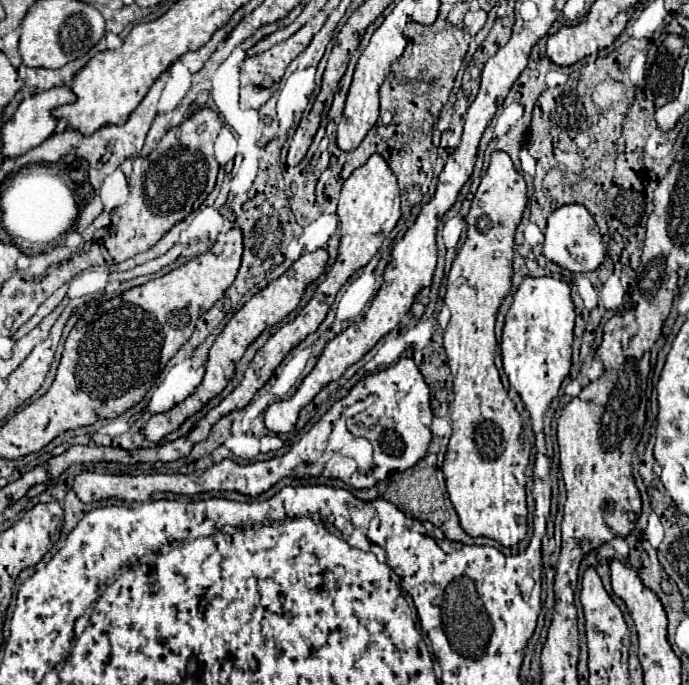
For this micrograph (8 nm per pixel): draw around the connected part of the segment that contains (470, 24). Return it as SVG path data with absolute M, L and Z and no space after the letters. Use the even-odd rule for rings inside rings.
M469 11L465 15L465 23L463 23L463 31L469 33L469 35L475 35L479 29L483 29L485 25L485 19L487 19L487 13L485 11Z

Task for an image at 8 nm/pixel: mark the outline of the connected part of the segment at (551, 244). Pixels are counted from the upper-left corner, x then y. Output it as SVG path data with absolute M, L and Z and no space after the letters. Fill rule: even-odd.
M579 203L563 205L549 215L547 229L545 229L545 241L543 241L543 255L549 261L553 261L573 273L595 271L603 263L605 249L603 249L603 241L601 241L601 233L585 205L579 205Z

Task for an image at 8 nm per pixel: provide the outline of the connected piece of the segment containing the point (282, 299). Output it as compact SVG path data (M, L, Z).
M317 249L317 251L313 251L313 253L305 253L305 255L301 255L279 279L271 281L265 289L261 289L259 293L255 293L255 295L229 319L229 323L225 325L225 329L223 329L223 331L219 333L219 337L215 339L215 343L213 343L213 347L211 347L211 351L209 351L209 361L207 361L207 369L205 369L205 377L203 377L203 381L201 381L201 385L199 385L183 403L175 405L175 407L169 409L167 413L153 415L153 417L145 423L145 427L143 427L145 437L147 437L151 443L159 443L165 435L169 435L171 431L175 431L185 419L189 419L191 415L195 415L197 411L201 411L201 409L209 403L209 399L213 399L215 395L219 395L219 393L227 387L227 383L229 383L229 379L231 379L231 375L233 375L233 371L235 371L235 363L243 357L245 349L265 331L267 323L271 323L271 321L277 321L277 323L279 323L283 317L287 317L287 315L299 305L299 301L301 301L301 297L303 297L307 285L309 285L311 281L315 281L315 279L325 271L325 265L327 265L327 251L325 251L325 249Z

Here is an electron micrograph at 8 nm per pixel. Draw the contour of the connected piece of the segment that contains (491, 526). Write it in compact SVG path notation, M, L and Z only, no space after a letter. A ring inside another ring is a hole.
M495 151L491 155L491 163L489 163L489 169L487 173L483 175L481 179L481 185L471 201L471 211L467 215L467 239L465 239L465 245L461 247L459 255L455 257L455 261L452 263L451 271L449 271L449 277L447 277L447 295L445 295L445 305L449 307L451 311L451 321L445 329L445 351L447 351L447 359L449 359L449 368L453 373L453 401L451 401L451 427L453 427L453 435L451 435L451 441L449 441L449 449L453 449L457 453L455 461L444 461L442 472L445 476L446 490L449 493L449 499L459 515L459 523L463 527L463 531L471 537L479 537L479 535L485 535L485 537L491 537L495 539L497 543L501 543L503 547L517 547L519 541L525 537L527 533L527 503L525 503L525 471L527 471L527 465L529 465L529 453L531 453L531 447L529 443L525 441L525 435L523 435L523 421L521 421L521 415L519 411L515 409L515 403L511 401L511 397L507 395L505 387L501 385L501 379L499 379L499 373L497 373L497 367L493 363L495 359L495 349L497 349L497 341L495 341L495 333L493 333L493 327L495 327L495 317L497 317L497 309L501 305L501 301L505 299L505 295L509 295L509 289L511 289L511 263L513 263L513 237L515 237L515 229L523 217L523 211L525 211L525 205L527 205L527 189L525 189L525 179L521 173L517 173L513 169L513 163L509 159L509 155L505 151Z

